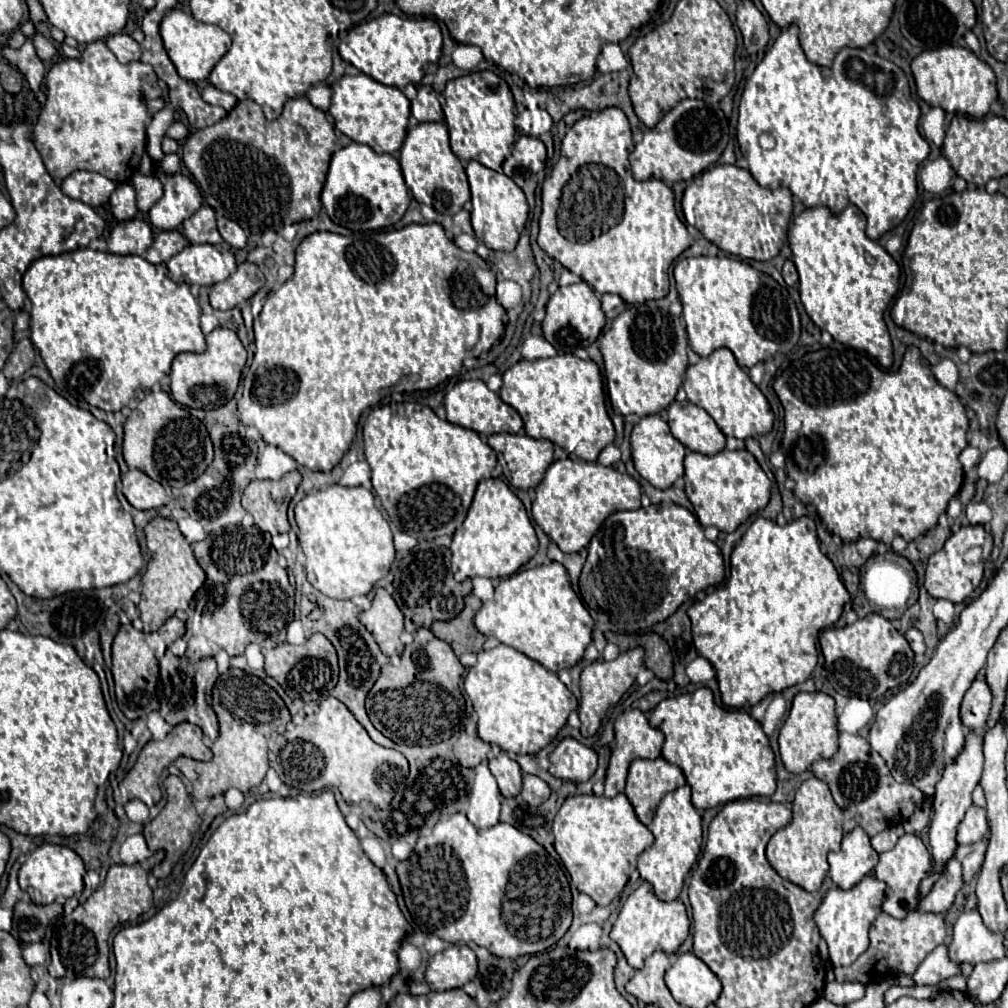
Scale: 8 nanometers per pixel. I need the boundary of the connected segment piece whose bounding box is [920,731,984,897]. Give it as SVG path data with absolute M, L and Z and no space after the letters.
M968 731L966 733L966 741L964 741L964 747L960 749L960 755L956 755L954 763L950 763L944 773L942 773L942 779L936 783L936 793L934 793L934 819L930 823L930 847L932 847L932 859L934 859L934 867L932 867L932 875L928 879L922 881L920 885L920 897L924 897L934 881L940 877L940 871L944 867L944 863L954 857L954 851L956 851L956 827L958 823L962 821L964 813L968 811L968 807L972 805L972 791L974 787L978 785L980 781L980 775L982 775L982 763L984 763L984 757L982 757L982 739L974 733L974 731Z

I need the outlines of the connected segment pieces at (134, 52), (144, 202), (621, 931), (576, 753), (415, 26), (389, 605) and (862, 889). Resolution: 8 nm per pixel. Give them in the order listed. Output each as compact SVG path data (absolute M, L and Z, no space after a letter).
M116 33L116 35L110 35L104 39L106 41L106 47L116 55L116 59L120 63L132 63L132 61L138 61L142 51L140 51L140 45L126 33Z
M136 173L132 177L132 187L136 191L138 209L142 213L148 213L148 209L162 197L162 183L154 175L142 175Z
M644 881L622 905L620 915L610 931L610 939L620 945L628 965L640 969L644 965L644 959L654 951L664 951L668 955L676 953L682 941L688 937L688 929L690 919L686 907L680 901L658 901L654 897L652 885Z
M572 737L562 739L556 745L556 749L548 755L548 759L552 763L548 771L554 777L566 779L566 781L572 781L572 783L588 781L598 767L596 753L590 747L572 739Z
M382 15L372 21L364 21L350 29L348 37L340 43L338 53L344 61L352 63L358 71L374 81L390 87L404 89L406 85L418 85L428 65L440 59L442 33L434 19L428 17L398 17Z
M376 589L372 607L360 613L360 623L372 633L384 655L396 657L404 651L404 643L400 641L400 633L404 631L404 615L388 591Z
M866 875L858 885L852 889L840 889L832 887L820 907L814 913L814 923L824 937L824 941L830 947L830 961L832 965L850 965L854 963L866 949L868 949L868 927L880 913L880 905L884 901L884 883L880 883L876 877Z

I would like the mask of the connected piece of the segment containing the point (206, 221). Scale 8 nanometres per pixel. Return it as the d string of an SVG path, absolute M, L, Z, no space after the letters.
M204 205L192 217L182 223L182 233L190 243L222 243L222 237L216 229L214 211Z

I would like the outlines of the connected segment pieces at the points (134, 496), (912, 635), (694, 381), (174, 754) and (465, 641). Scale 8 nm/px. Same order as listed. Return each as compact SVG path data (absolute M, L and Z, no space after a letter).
M130 469L122 477L122 493L134 509L154 509L166 505L172 495L154 479L150 479L144 471Z
M908 629L908 631L906 631L906 641L910 643L910 647L912 647L912 651L914 651L916 655L922 655L922 653L926 651L924 637L922 637L920 631L916 631L916 629Z
M716 349L710 357L700 359L700 363L690 365L684 375L684 391L688 401L706 409L708 415L716 421L720 431L726 437L746 439L754 435L764 435L772 429L774 415L762 391L750 381L748 373L736 363L730 349Z
M180 723L176 725L168 737L164 741L148 741L146 747L140 751L138 761L134 763L134 767L128 771L128 775L124 777L124 781L120 782L117 789L113 792L113 797L116 803L125 805L132 799L144 801L148 807L156 805L162 797L160 787L158 787L158 779L162 775L162 771L178 757L192 757L198 761L210 761L212 759L212 751L204 745L204 735L200 731L200 727L192 725L192 723Z
M474 595L466 597L466 605L464 611L448 621L448 623L434 623L432 625L432 633L438 639L444 639L446 643L450 643L450 647L456 651L456 655L460 657L462 653L478 653L486 641L486 637L474 627L474 615L480 609L480 601Z

